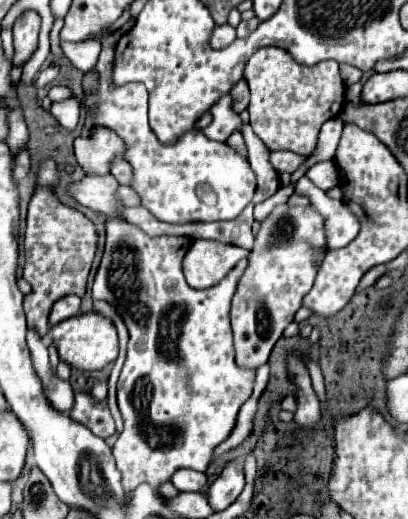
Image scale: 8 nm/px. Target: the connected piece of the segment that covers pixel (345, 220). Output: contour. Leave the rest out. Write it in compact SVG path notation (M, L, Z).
M302 177L296 185L296 191L302 191L318 211L325 217L327 249L346 247L360 230L356 215L342 203L330 199L322 189L316 189L308 177Z

